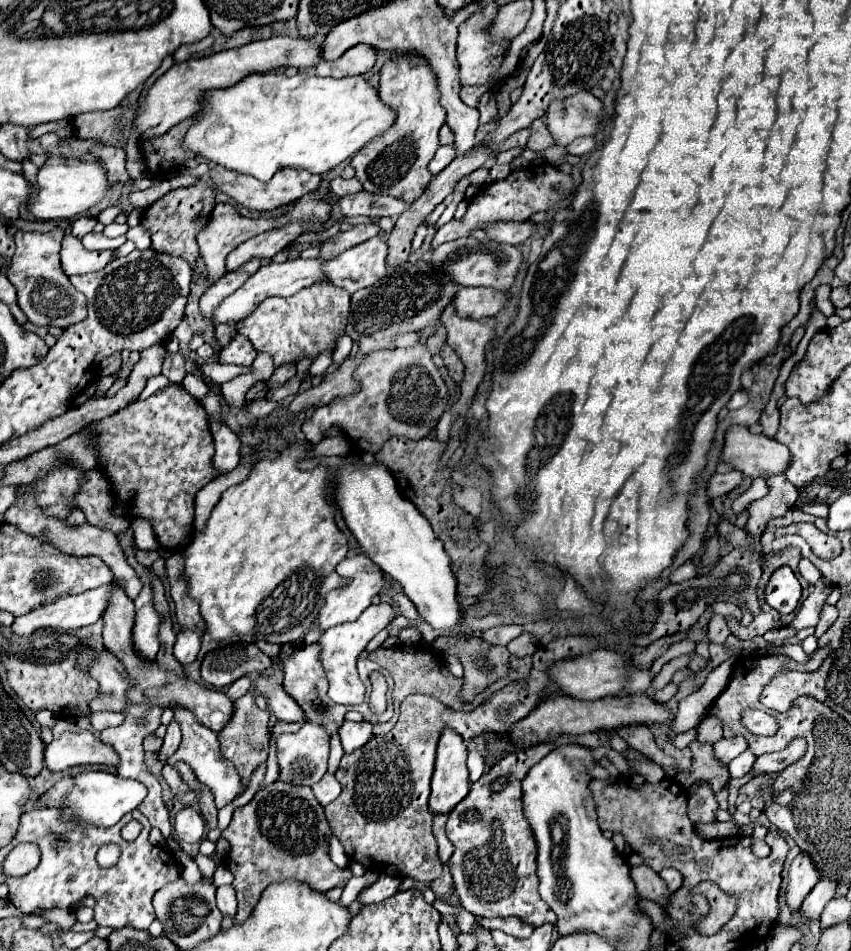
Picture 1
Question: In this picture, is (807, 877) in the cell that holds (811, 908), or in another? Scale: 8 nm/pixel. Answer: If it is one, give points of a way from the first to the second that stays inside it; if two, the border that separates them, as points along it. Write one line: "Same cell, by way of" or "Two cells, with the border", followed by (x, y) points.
Two cells, with the border (801, 909), (806, 896), (818, 883), (819, 875), (822, 874)

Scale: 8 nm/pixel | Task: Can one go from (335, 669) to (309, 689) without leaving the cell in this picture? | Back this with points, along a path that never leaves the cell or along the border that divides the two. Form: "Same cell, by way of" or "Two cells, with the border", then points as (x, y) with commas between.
Two cells, with the border (317, 642), (321, 648), (320, 662), (322, 663), (322, 668), (326, 673), (326, 678), (328, 679), (329, 683), (328, 696), (336, 704), (354, 705)

